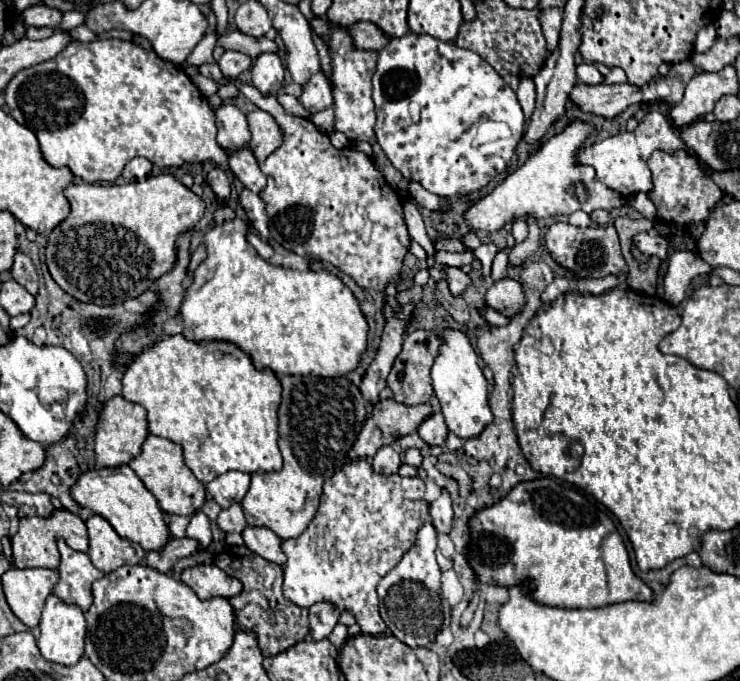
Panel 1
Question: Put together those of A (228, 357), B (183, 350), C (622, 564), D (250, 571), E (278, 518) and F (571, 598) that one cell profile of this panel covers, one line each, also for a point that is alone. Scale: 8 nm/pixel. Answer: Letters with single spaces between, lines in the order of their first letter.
A B
C F
D
E

